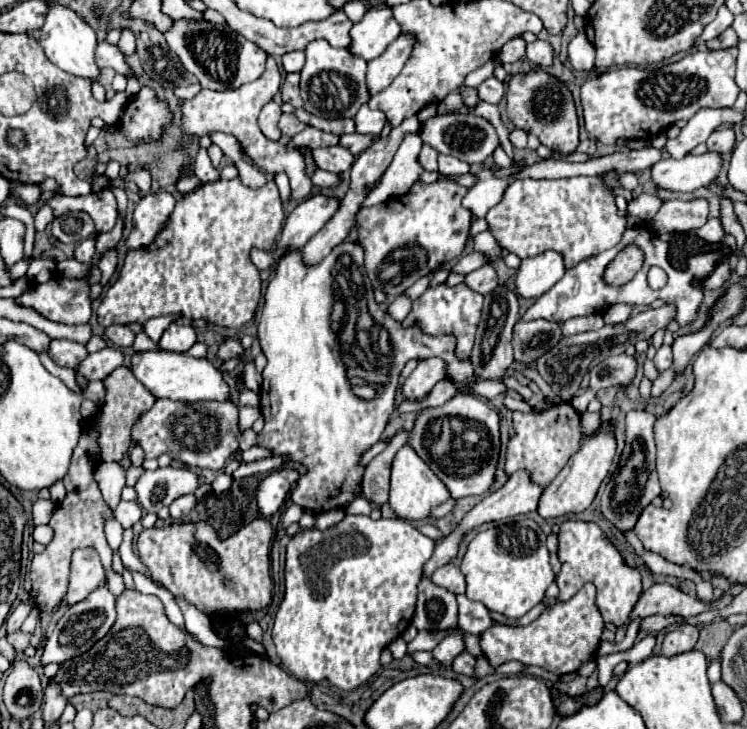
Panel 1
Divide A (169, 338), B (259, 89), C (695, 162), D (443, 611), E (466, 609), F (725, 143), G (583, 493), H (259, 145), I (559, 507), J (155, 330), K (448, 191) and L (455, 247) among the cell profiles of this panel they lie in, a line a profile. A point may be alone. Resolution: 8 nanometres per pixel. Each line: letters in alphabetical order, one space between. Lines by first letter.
A
B H
C
D
E
F
G I
J
K L

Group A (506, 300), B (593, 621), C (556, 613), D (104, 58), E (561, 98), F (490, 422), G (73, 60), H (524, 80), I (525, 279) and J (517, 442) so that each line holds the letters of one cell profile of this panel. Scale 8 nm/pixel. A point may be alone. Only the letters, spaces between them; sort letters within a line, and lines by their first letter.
A
B C
D
E H
F
G
I
J

